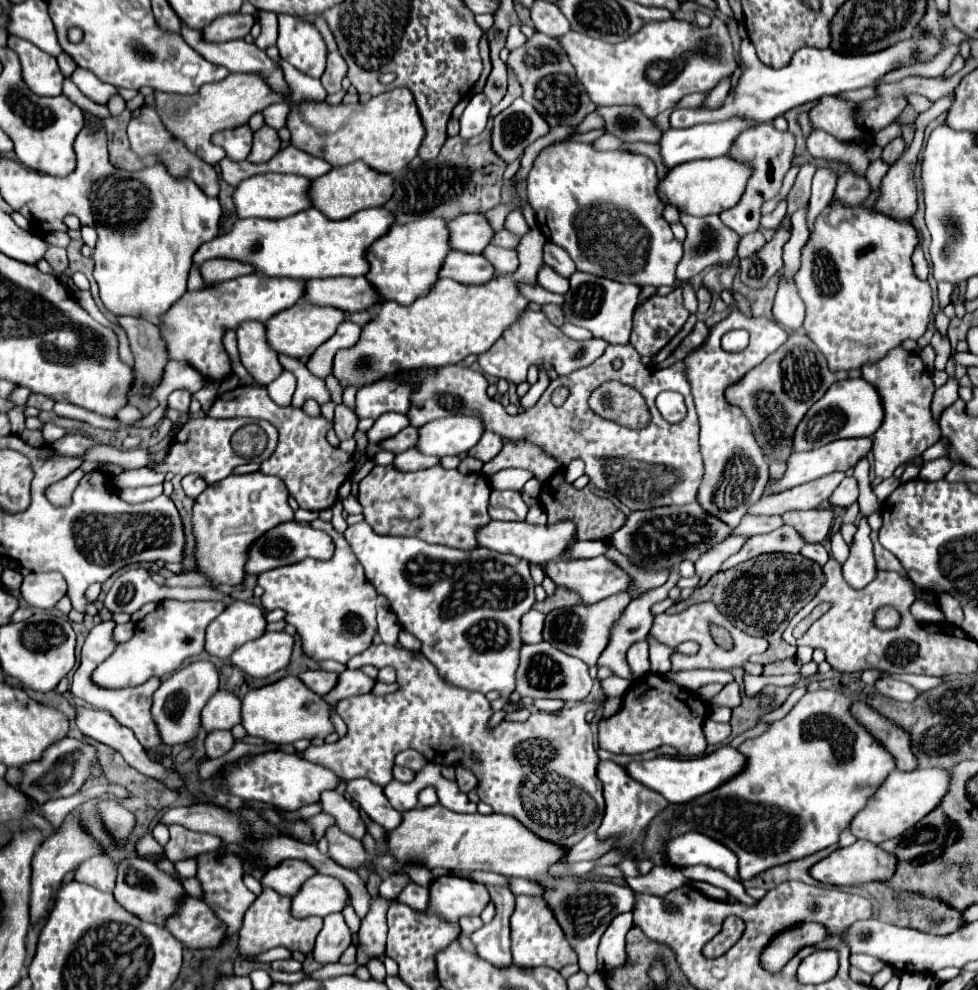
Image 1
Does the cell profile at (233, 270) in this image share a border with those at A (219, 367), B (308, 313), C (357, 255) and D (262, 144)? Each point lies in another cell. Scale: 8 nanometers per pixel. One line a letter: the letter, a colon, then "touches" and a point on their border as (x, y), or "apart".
A: touches (230, 279)
B: apart
C: touches (231, 258)
D: apart

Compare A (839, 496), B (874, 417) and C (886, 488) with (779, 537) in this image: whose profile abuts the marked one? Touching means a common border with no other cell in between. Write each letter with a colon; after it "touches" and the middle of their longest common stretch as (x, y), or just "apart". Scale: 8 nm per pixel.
A: apart
B: apart
C: apart

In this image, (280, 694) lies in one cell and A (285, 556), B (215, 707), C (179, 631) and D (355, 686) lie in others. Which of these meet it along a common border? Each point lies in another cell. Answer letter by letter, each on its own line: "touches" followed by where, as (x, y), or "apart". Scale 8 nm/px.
A: apart
B: touches (240, 713)
C: apart
D: touches (328, 702)

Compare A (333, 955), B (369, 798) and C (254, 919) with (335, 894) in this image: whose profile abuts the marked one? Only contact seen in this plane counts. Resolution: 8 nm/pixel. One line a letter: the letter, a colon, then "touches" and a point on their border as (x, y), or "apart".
A: touches (332, 913)
B: apart
C: touches (303, 917)

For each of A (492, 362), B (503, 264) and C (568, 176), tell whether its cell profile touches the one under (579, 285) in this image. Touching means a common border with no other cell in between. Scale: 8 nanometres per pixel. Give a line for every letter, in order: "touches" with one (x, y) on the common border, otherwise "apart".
A: touches (601, 339)
B: apart
C: touches (609, 279)

